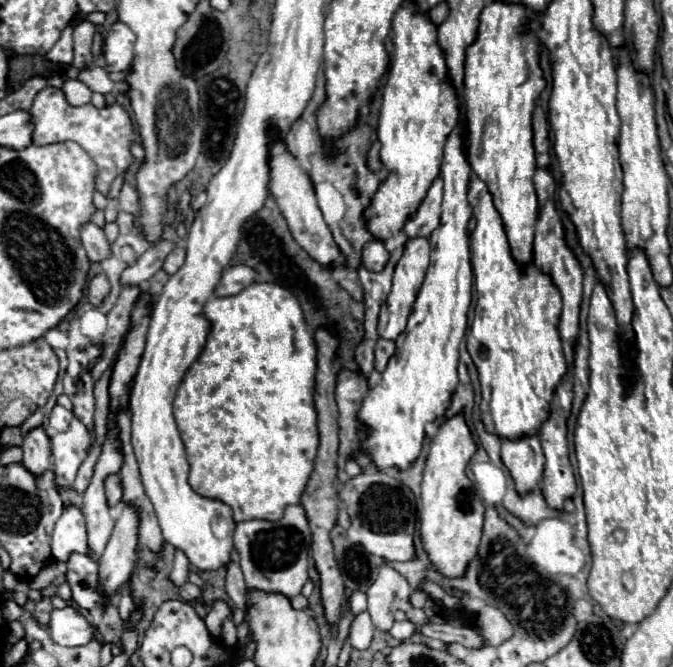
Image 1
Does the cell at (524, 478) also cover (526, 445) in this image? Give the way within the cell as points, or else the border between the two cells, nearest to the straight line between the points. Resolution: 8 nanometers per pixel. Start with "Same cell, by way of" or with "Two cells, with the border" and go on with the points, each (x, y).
Same cell, by way of (520, 462)

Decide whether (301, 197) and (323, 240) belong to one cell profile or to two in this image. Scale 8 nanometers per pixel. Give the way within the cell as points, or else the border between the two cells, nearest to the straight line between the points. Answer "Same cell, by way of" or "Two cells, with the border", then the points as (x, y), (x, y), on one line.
Same cell, by way of (308, 221)

